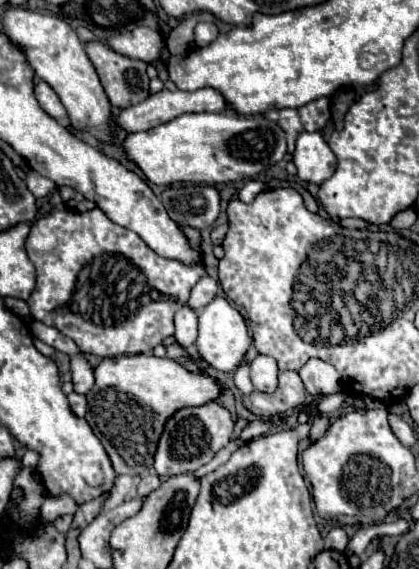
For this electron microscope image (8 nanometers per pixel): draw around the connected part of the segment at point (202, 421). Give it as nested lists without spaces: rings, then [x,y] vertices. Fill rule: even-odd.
[[[214,400],[202,406],[180,408],[164,424],[154,454],[154,470],[158,472],[158,476],[172,476],[174,472],[194,472],[210,462],[212,456],[232,440],[232,432],[234,420],[230,410]]]

